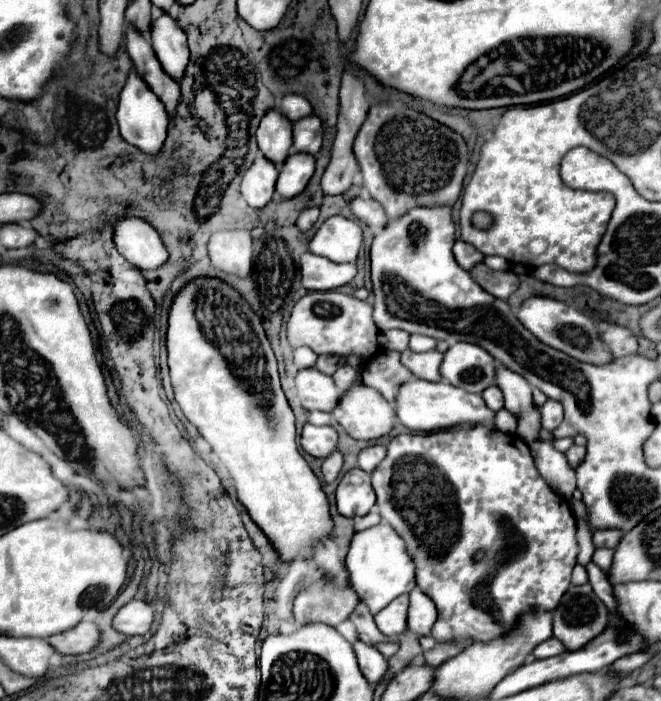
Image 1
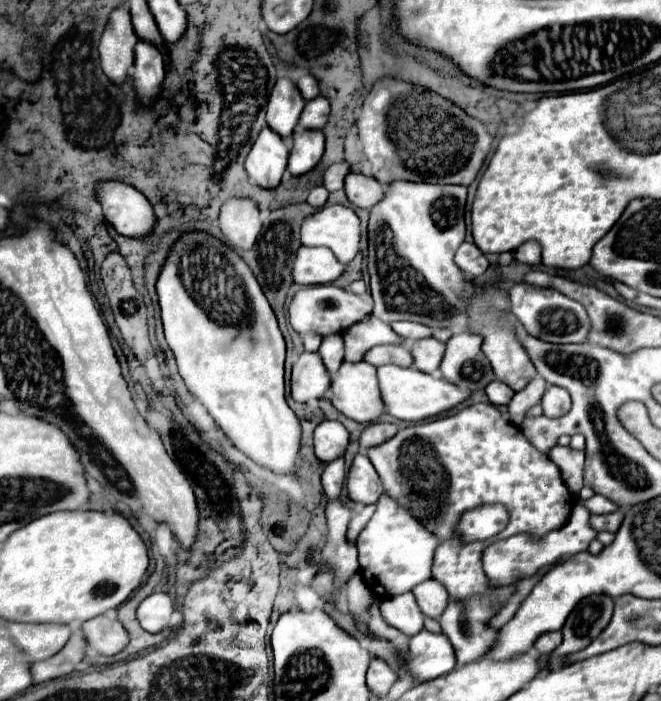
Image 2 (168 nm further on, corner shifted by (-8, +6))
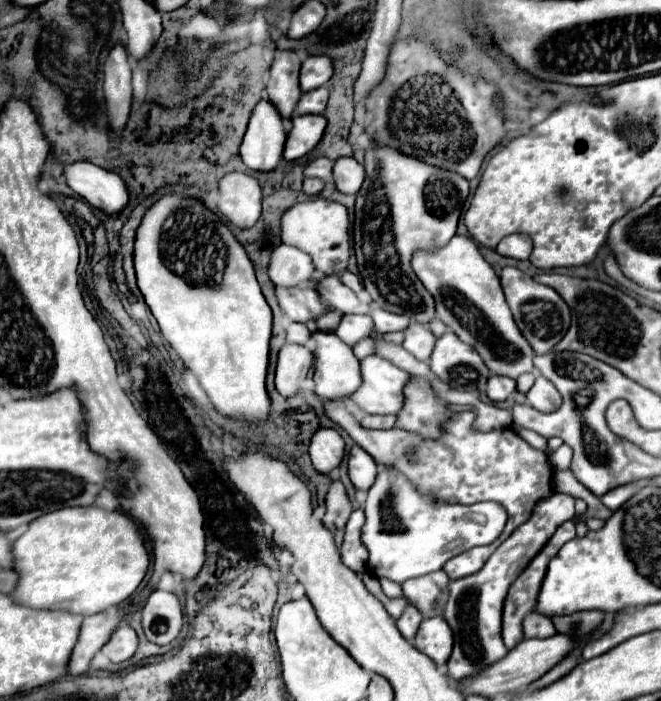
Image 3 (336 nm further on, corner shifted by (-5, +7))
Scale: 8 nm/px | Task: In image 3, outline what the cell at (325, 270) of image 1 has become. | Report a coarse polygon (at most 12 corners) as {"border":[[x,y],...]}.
{"border":[[277,245],[269,259],[273,285],[293,287],[311,279],[311,257]]}

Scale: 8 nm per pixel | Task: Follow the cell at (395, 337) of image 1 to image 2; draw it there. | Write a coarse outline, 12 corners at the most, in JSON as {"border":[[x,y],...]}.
{"border":[[370,316],[344,332],[348,362],[376,344],[406,344]]}

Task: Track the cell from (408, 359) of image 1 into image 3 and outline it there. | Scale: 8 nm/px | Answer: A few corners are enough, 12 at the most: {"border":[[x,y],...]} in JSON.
{"border":[[411,323],[403,347],[419,361],[431,357],[435,335]]}

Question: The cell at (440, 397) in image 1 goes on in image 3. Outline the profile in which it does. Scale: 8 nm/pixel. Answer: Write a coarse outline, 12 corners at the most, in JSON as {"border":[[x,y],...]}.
{"border":[[361,359],[361,389],[347,401],[395,415],[409,373],[387,359]]}

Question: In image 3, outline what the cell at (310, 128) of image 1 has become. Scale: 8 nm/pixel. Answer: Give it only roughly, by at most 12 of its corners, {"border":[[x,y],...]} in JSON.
{"border":[[327,87],[303,93],[295,115],[323,113]]}

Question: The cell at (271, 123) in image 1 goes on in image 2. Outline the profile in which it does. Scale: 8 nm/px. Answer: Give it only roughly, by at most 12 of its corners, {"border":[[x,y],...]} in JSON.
{"border":[[288,78],[268,100],[268,128],[294,134],[306,102]]}

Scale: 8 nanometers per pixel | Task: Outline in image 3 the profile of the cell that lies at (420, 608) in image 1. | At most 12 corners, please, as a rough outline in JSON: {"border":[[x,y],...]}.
{"border":[[445,571],[401,585],[423,617],[441,615],[449,597]]}

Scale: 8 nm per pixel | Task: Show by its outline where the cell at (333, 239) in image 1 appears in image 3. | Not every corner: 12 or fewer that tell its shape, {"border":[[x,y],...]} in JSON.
{"border":[[329,199],[281,215],[281,241],[319,273],[347,269],[347,209]]}

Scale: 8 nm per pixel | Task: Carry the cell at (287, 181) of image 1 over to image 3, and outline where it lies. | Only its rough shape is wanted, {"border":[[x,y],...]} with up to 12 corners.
{"border":[[293,117],[283,159],[307,155],[323,137],[325,117]]}

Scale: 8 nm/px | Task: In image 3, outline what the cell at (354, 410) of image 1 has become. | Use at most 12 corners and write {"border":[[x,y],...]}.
{"border":[[315,331],[315,393],[345,401],[359,359],[335,333]]}

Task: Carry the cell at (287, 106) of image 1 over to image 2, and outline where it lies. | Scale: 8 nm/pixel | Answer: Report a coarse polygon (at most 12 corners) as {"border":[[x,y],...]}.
{"border":[[310,74],[296,82],[306,102],[320,94],[316,78]]}

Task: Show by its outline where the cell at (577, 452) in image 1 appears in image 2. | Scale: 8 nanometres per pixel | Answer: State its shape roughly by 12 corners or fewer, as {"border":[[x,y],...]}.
{"border":[[556,446],[550,458],[574,496],[582,490],[584,450]]}

